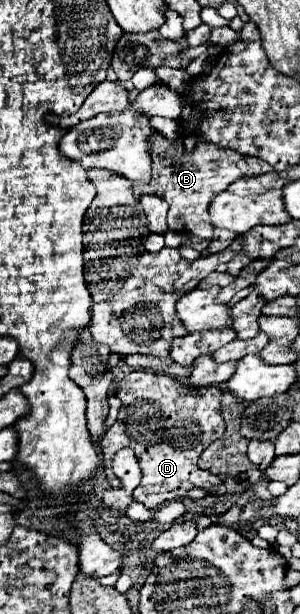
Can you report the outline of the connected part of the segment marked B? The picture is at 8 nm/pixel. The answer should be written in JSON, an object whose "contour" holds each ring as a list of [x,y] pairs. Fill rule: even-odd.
{"contour":[[[161,133],[151,139],[151,155],[155,159],[155,169],[153,169],[153,179],[149,185],[135,185],[135,195],[157,195],[163,197],[171,209],[169,209],[169,229],[197,235],[211,239],[213,237],[213,223],[209,217],[209,205],[215,195],[225,191],[233,181],[241,177],[257,177],[271,173],[273,167],[265,163],[259,157],[249,157],[241,155],[233,149],[223,149],[213,143],[197,141],[195,137],[181,137],[175,143],[169,143]]]}

